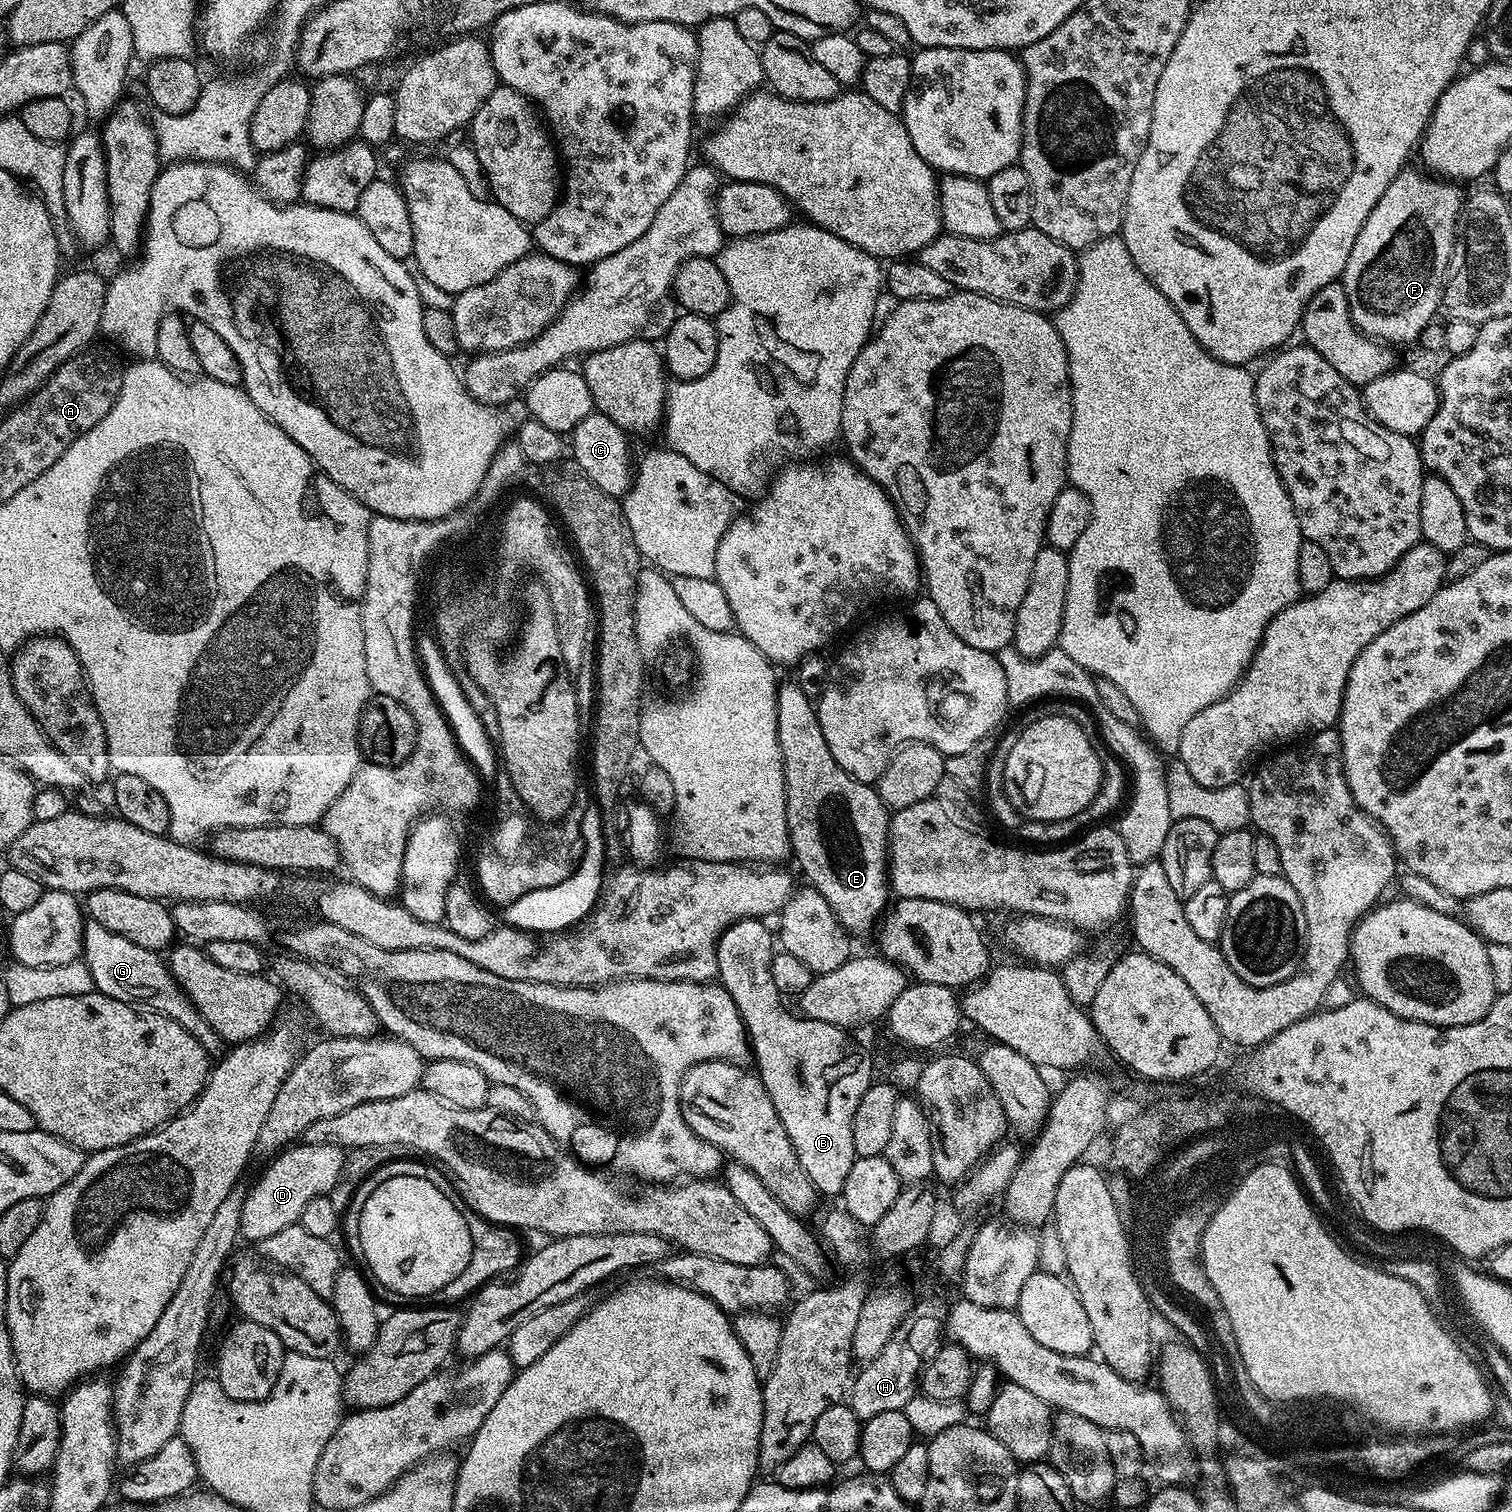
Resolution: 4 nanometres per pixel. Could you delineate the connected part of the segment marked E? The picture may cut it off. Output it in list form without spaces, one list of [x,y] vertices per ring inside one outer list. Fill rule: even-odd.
[[[795,682],[781,683],[776,690],[778,714],[778,742],[784,763],[784,793],[788,819],[788,843],[796,864],[804,871],[811,887],[826,898],[830,910],[849,933],[868,932],[883,917],[889,907],[888,887],[888,825],[890,809],[871,783],[855,780],[842,766],[838,766],[836,753],[826,746],[820,720],[816,717],[813,697],[807,696]]]

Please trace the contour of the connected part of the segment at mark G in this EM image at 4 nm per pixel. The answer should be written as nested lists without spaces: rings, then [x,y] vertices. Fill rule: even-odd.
[[[85,919],[82,961],[89,968],[95,991],[118,1002],[135,1004],[149,1012],[169,1016],[206,1049],[221,1047],[219,1034],[208,1025],[206,1018],[202,1018],[202,1014],[198,1014],[188,995],[180,989],[160,952],[146,950],[146,946],[138,946],[130,942],[130,938],[122,938],[122,934],[114,934],[112,930],[106,930],[106,926],[98,926],[98,922]]]

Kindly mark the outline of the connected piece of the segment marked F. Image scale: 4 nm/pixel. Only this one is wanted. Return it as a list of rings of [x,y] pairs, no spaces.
[[[1399,172],[1394,182],[1386,186],[1386,194],[1382,194],[1374,210],[1370,210],[1370,218],[1366,218],[1354,242],[1354,250],[1350,250],[1342,277],[1350,314],[1358,331],[1389,346],[1415,345],[1421,330],[1433,323],[1435,316],[1432,315],[1441,311],[1444,277],[1448,275],[1448,260],[1452,256],[1452,243],[1456,241],[1456,222],[1460,219],[1462,195],[1456,189],[1459,187],[1447,178],[1428,184],[1425,173],[1420,172]]]

